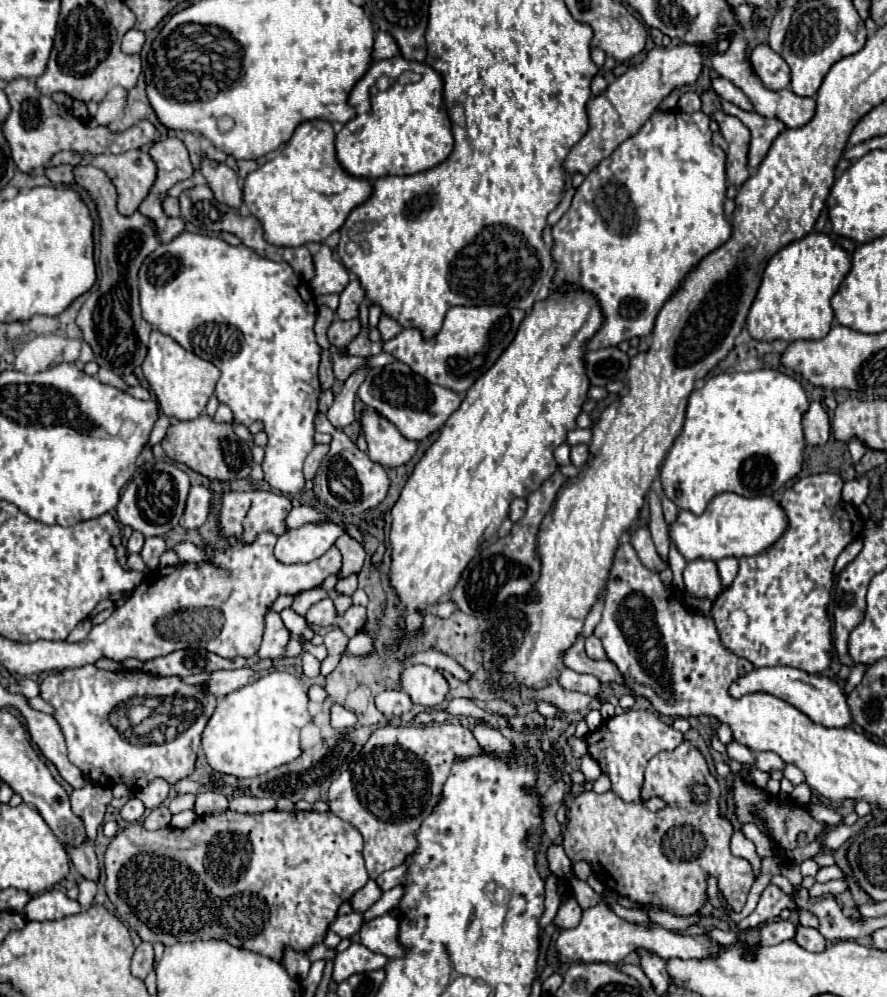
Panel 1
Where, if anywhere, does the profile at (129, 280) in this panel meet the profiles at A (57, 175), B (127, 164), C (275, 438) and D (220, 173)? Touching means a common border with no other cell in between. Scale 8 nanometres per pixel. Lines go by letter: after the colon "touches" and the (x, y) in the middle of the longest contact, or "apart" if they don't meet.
A: touches (73, 175)
B: touches (115, 190)
C: touches (138, 288)
D: apart

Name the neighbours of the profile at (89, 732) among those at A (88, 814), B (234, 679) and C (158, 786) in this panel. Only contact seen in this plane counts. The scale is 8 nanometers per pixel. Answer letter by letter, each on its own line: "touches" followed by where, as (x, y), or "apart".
A: touches (100, 785)
B: touches (208, 691)
C: touches (151, 781)

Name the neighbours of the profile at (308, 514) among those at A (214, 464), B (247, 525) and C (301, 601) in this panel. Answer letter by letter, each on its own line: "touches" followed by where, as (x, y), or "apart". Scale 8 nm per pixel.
A: apart
B: touches (285, 517)
C: apart

